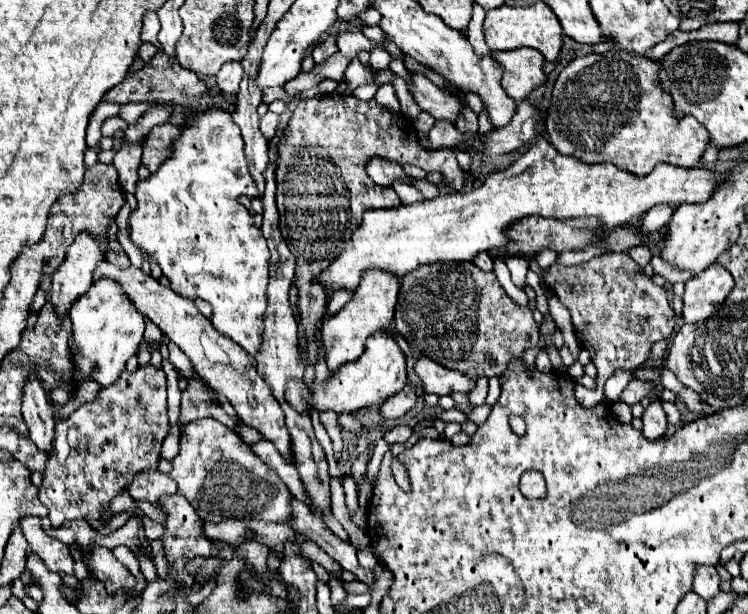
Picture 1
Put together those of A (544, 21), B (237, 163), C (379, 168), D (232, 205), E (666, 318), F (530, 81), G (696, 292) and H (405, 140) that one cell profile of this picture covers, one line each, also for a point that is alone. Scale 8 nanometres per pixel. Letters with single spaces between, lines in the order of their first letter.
A
B D
C
E
F
G
H

